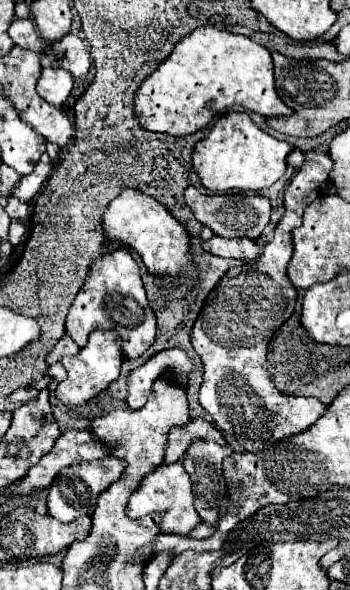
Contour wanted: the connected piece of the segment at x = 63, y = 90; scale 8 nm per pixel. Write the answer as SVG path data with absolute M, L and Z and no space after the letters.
M49 67L43 69L39 81L37 81L37 93L51 105L63 105L63 101L69 97L73 89L73 75L61 67Z

